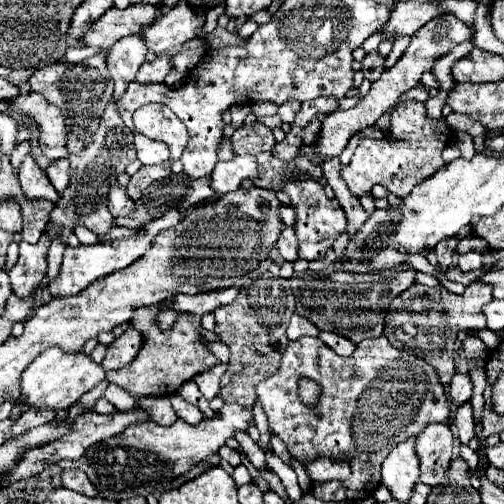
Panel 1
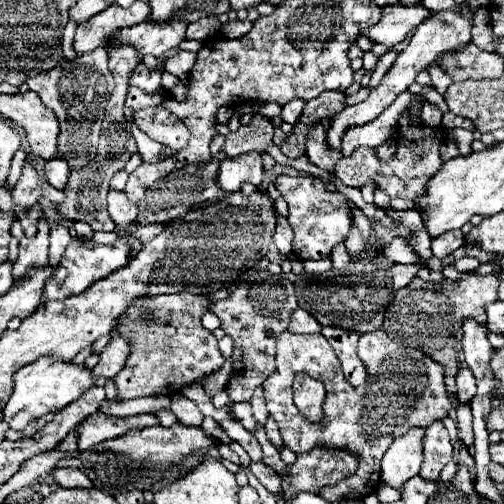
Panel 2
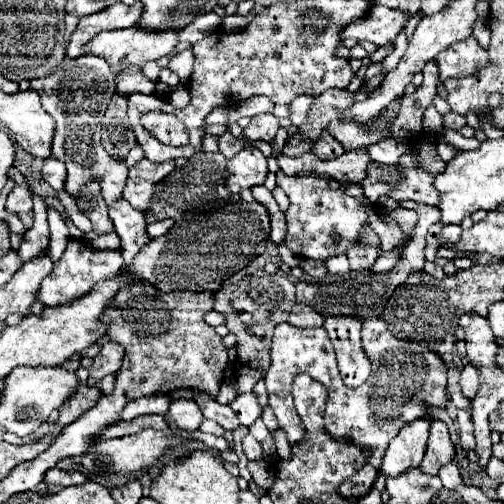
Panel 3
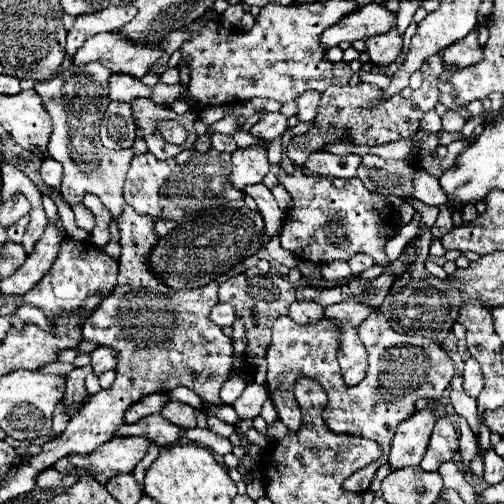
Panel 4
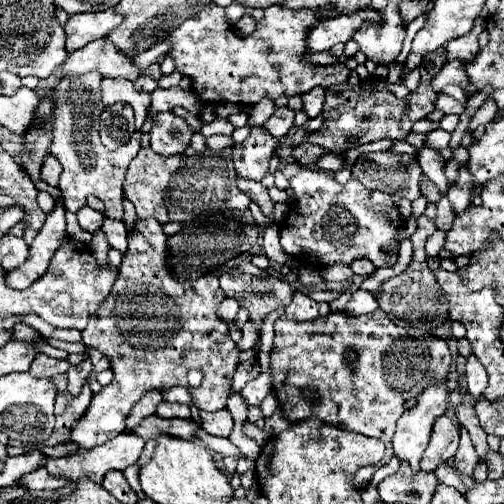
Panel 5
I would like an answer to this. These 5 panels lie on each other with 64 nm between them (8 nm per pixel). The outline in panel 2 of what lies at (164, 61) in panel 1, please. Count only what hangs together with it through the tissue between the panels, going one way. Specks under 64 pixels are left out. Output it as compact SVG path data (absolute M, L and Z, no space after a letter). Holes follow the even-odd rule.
M140 62L130 78L130 84L132 86L138 86L146 92L154 92L158 88L162 88L162 72L164 72L164 66L158 66L158 68L148 68L144 62Z

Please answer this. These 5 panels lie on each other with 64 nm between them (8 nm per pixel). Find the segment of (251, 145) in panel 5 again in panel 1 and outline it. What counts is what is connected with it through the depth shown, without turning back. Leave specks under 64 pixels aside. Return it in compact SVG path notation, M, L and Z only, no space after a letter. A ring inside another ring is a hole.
M234 156L228 162L218 162L212 176L210 176L210 186L218 194L228 194L240 188L244 178L256 176L256 160L254 156Z

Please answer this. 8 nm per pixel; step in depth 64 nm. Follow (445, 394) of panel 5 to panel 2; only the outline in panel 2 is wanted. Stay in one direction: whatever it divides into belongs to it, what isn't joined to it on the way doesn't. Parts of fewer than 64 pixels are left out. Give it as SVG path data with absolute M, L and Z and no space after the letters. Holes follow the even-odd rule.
M410 428L402 438L396 438L382 458L382 482L402 492L404 482L418 476L422 464L424 428Z

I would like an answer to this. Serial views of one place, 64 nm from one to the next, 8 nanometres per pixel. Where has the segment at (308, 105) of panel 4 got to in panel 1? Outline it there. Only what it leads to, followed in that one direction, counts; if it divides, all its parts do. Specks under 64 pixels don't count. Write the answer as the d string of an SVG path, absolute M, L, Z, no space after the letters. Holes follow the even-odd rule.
M292 100L292 102L284 102L284 106L278 108L278 116L280 116L282 122L292 124L292 122L294 122L294 116L296 116L298 110L300 110L300 102L296 102L296 100Z

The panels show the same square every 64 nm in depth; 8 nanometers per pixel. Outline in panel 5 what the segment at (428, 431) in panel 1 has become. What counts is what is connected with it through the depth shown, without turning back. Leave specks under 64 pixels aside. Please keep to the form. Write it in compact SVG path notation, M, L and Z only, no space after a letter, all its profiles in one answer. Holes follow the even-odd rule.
M440 416L434 424L432 438L424 452L424 458L420 460L420 468L430 472L436 470L440 464L452 460L458 448L458 438L460 438L458 426L448 416Z

